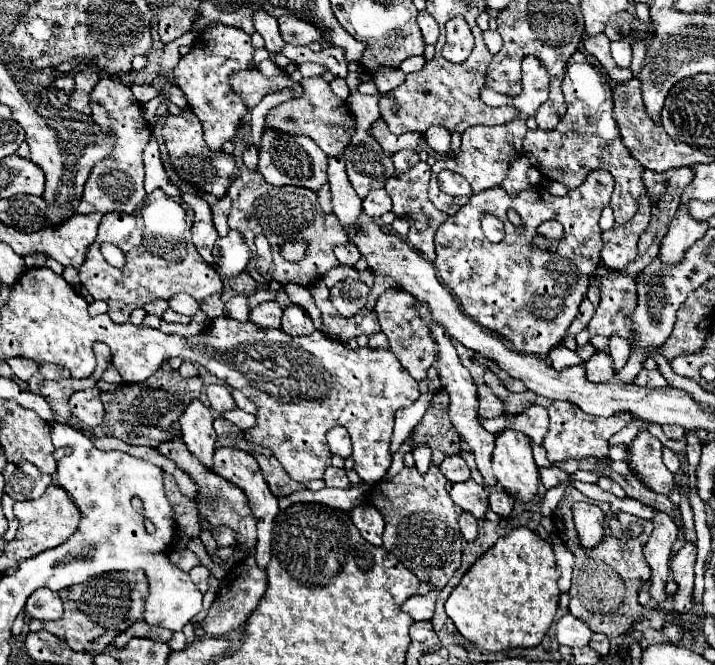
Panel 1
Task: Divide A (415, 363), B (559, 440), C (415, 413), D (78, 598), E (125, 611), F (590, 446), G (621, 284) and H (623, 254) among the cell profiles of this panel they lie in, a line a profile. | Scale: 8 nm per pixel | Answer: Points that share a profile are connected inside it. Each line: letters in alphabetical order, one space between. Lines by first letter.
A
B F
C
D E
G
H

